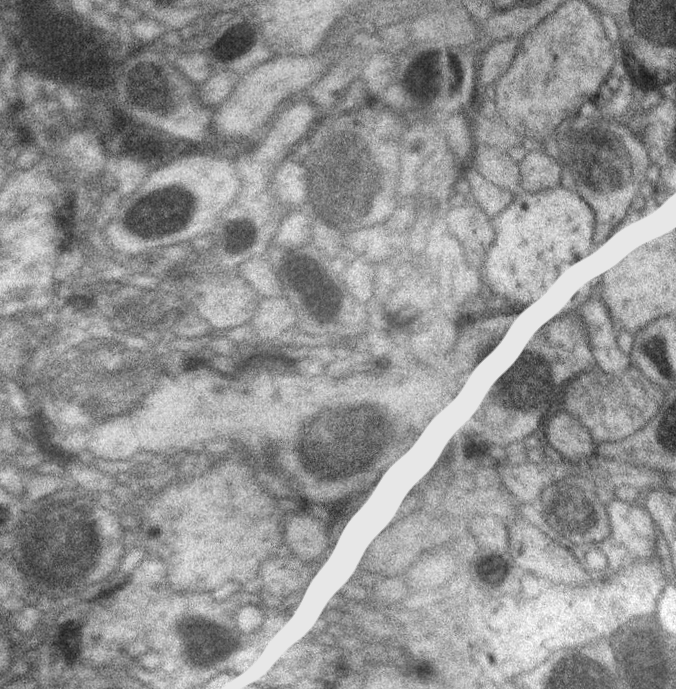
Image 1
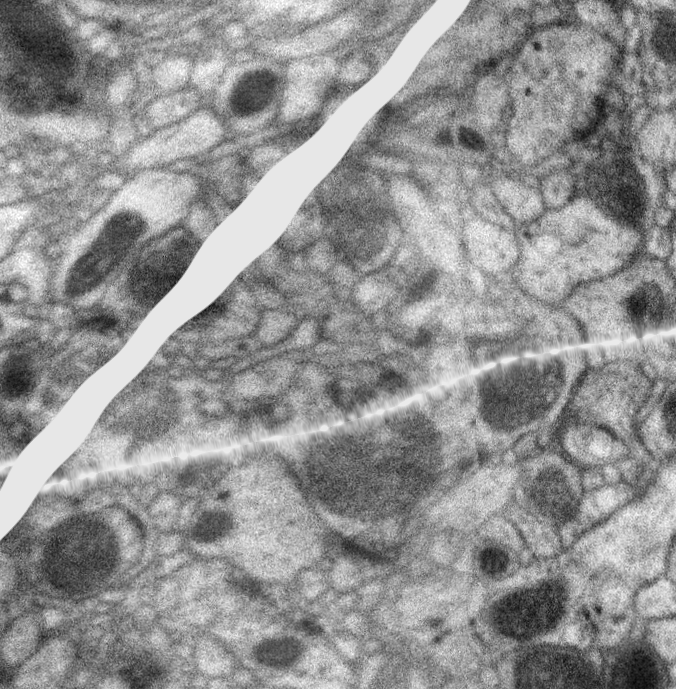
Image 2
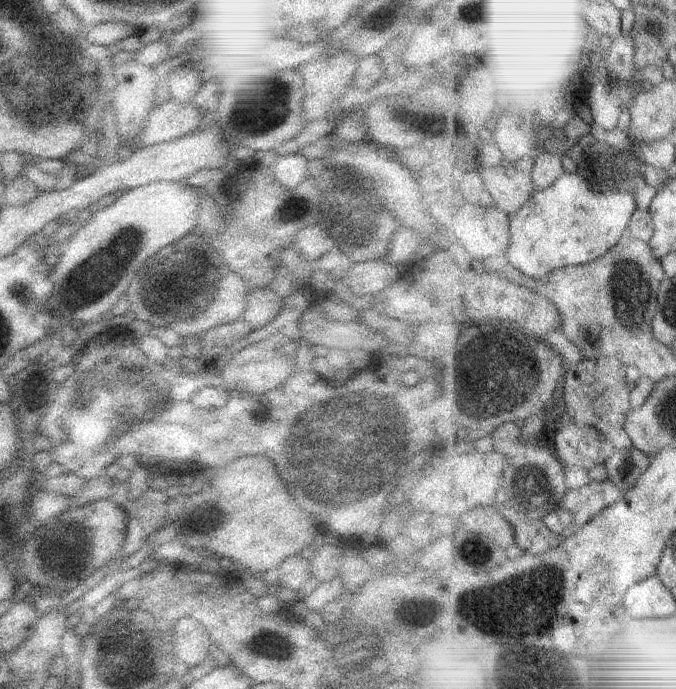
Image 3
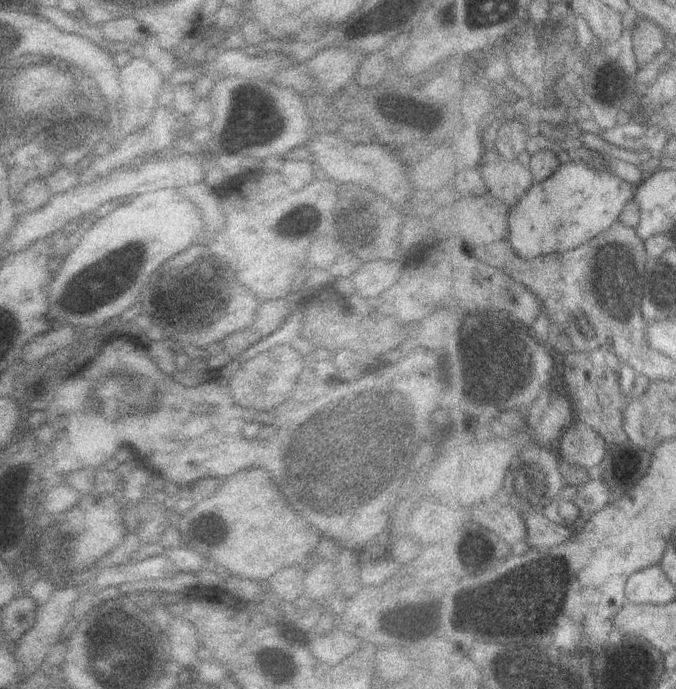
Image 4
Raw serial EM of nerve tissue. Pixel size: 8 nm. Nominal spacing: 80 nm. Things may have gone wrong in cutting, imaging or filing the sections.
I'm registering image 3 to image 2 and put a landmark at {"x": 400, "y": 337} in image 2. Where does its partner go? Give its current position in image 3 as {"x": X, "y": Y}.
{"x": 388, "y": 321}

